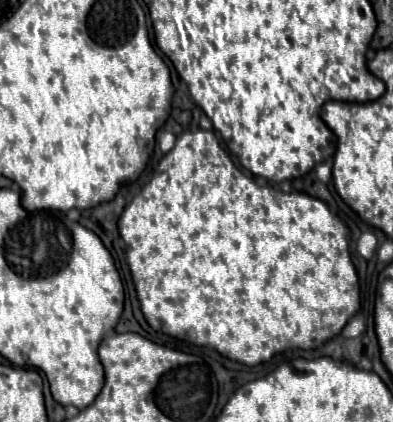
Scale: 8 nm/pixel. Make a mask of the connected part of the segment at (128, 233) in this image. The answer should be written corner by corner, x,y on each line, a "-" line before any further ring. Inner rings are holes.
198,129
198,131
184,131
182,135
178,135
174,149
162,157
152,181
144,185
144,189
132,199
130,205
126,205
118,221
118,229
128,249
126,253
128,265
142,305
142,313
150,323
150,327
178,339
188,339
190,343
196,343
196,345
214,347
224,357
240,361
244,365
258,365
260,361
268,361
272,355
288,347
314,349
320,343
336,337
344,329
348,319
354,315
354,311
360,307
358,275
348,249
346,223
338,215
334,215
324,201
316,197
310,197
306,193
282,193
272,185
258,185
252,177
244,175
234,165
234,161
222,149
222,145
218,143
212,131

